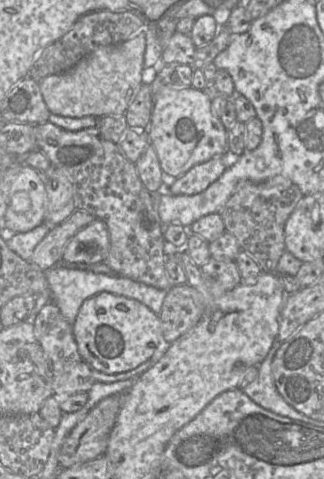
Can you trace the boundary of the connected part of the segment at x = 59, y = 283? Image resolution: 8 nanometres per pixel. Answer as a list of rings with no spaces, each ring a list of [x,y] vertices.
[[[56,264],[45,271],[49,284],[51,301],[54,302],[61,311],[64,318],[73,325],[82,303],[100,293],[109,292],[120,296],[125,296],[140,301],[150,308],[158,316],[168,290],[157,289],[142,282],[132,280],[117,274],[95,273],[91,270],[70,268],[62,264]]]

